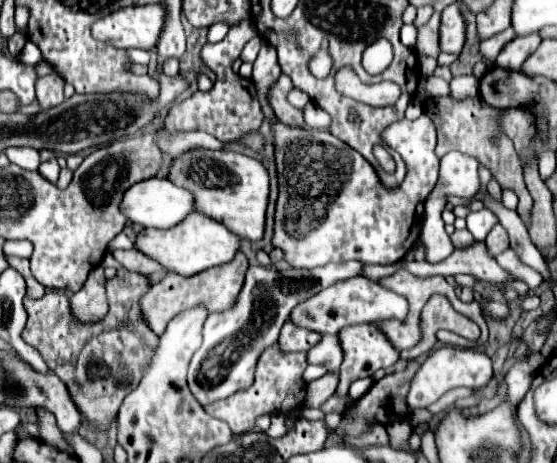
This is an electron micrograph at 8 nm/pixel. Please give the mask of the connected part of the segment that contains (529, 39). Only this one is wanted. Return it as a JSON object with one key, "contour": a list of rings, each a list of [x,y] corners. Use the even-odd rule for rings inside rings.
{"contour":[[[537,34],[517,36],[513,42],[509,42],[509,70],[519,70],[521,64],[535,52],[539,44],[541,38]]]}

